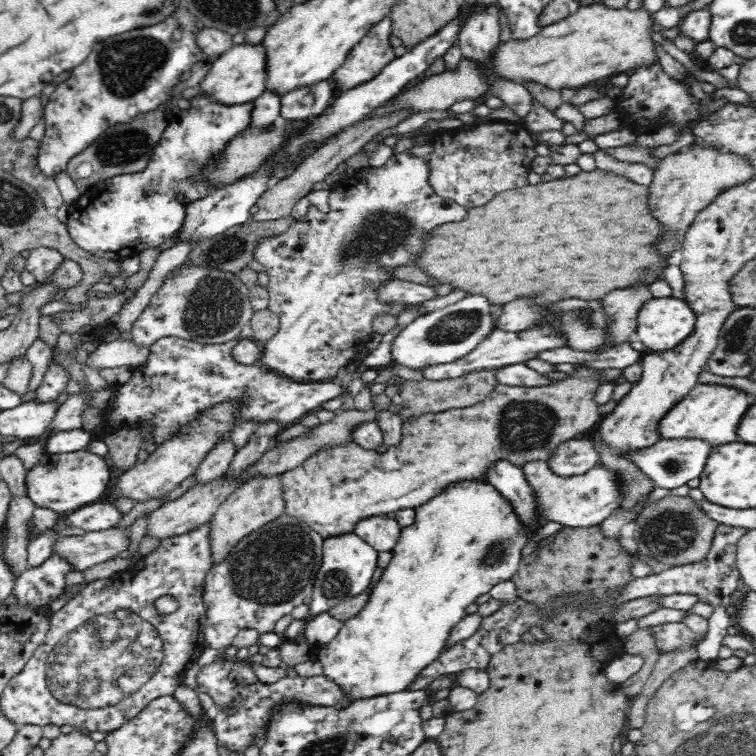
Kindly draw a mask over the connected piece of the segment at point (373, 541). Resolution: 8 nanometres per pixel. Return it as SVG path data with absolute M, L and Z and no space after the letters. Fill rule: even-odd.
M383 515L371 516L358 521L353 533L363 538L374 550L378 552L391 552L399 540L401 526L396 519L390 519Z

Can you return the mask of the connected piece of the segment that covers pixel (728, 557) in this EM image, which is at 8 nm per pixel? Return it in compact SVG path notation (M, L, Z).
M720 524L716 527L710 548L701 561L669 567L660 574L654 574L654 576L648 574L644 578L636 578L628 584L626 590L612 594L612 597L620 604L620 601L626 602L648 595L668 596L676 593L692 593L700 595L702 603L716 606L721 603L722 598L730 596L738 586L738 580L741 576L735 563L735 554L737 542L746 532L747 528Z

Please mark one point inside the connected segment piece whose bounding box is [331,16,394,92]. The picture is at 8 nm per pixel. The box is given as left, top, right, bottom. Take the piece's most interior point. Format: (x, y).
(365, 61)

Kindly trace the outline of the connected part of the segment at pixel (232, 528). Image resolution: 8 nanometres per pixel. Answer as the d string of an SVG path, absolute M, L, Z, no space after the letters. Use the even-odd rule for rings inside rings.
M272 474L272 476L254 476L250 480L240 483L216 509L210 518L212 532L210 532L210 543L212 543L212 559L214 564L222 562L227 557L228 551L252 531L267 525L268 522L280 518L286 513L284 502L284 489L281 482L283 474Z

